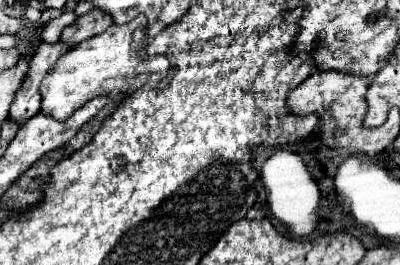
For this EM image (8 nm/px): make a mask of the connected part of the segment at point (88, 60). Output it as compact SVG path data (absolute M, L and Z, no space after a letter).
M137 17L127 27L111 25L105 33L95 35L83 45L69 49L53 67L51 73L43 79L39 89L41 93L41 113L49 115L57 121L67 121L73 111L83 107L87 101L95 97L115 97L115 95L129 95L143 85L153 85L169 71L169 61L165 57L149 57L141 59L141 51L131 49L131 33L135 27L145 25L145 17Z

